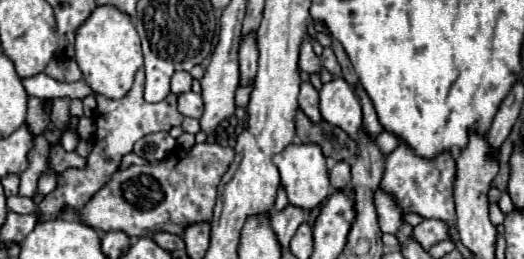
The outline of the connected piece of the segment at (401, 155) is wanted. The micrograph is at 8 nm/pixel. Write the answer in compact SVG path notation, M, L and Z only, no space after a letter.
M398 143L398 147L386 155L386 169L380 187L390 193L402 205L404 213L418 213L424 219L440 219L450 221L450 237L458 235L456 229L456 209L452 199L452 181L456 163L450 153L442 153L442 157L434 157L434 161L422 161L418 153L410 153L410 145Z

